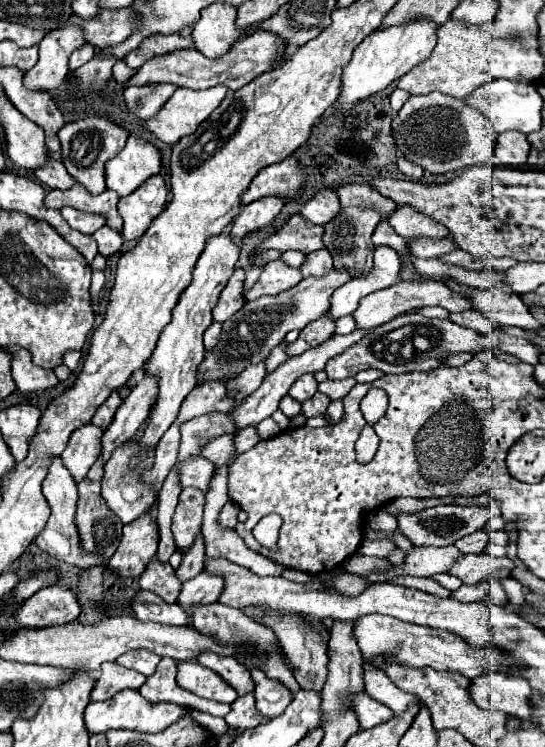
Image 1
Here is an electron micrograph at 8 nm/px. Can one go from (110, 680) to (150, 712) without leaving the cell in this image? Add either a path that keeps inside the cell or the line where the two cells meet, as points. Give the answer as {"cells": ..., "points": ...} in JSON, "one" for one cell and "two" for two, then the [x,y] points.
{"cells":"two","points":[[91,701],[99,702],[111,699],[113,695],[116,695],[117,693],[119,693],[119,691],[123,691],[123,689],[139,690]]}

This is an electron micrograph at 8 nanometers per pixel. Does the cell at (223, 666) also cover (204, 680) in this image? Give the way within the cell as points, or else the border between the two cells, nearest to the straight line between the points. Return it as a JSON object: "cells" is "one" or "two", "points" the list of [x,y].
{"cells":"two","points":[[196,662],[208,670],[217,673],[227,685],[230,685],[230,688],[233,688],[238,693],[238,696]]}

